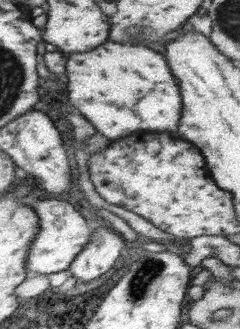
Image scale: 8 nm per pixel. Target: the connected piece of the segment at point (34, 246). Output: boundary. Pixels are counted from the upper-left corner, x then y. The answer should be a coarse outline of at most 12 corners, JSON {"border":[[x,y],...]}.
{"border":[[33,200],[25,272],[67,270],[94,223],[66,201]]}

